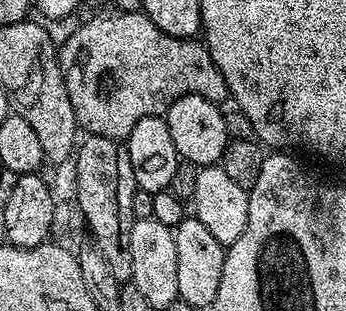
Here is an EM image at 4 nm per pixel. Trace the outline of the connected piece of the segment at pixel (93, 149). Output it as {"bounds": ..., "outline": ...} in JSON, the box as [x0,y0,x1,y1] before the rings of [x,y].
{"bounds":[73,135,136,281],"outline":[[[88,135],[87,141],[78,145],[73,156],[75,164],[75,200],[78,211],[87,219],[90,239],[109,264],[113,278],[130,281],[133,274],[133,254],[129,254],[129,230],[135,224],[133,194],[136,190],[133,166],[126,147],[107,136]]]}

